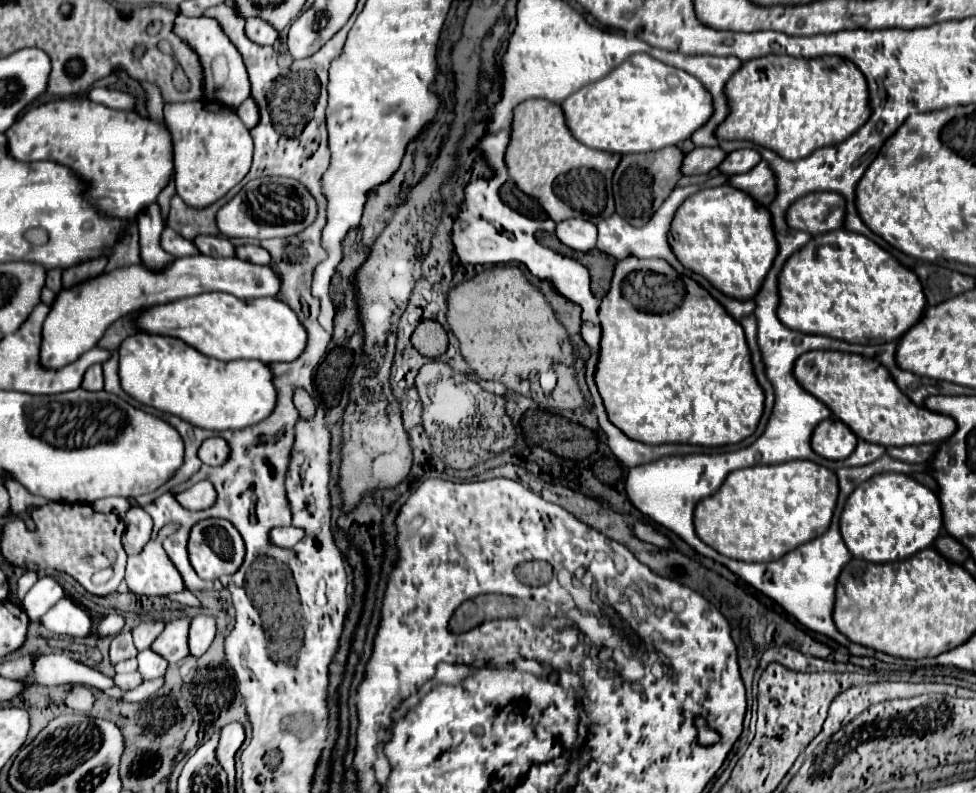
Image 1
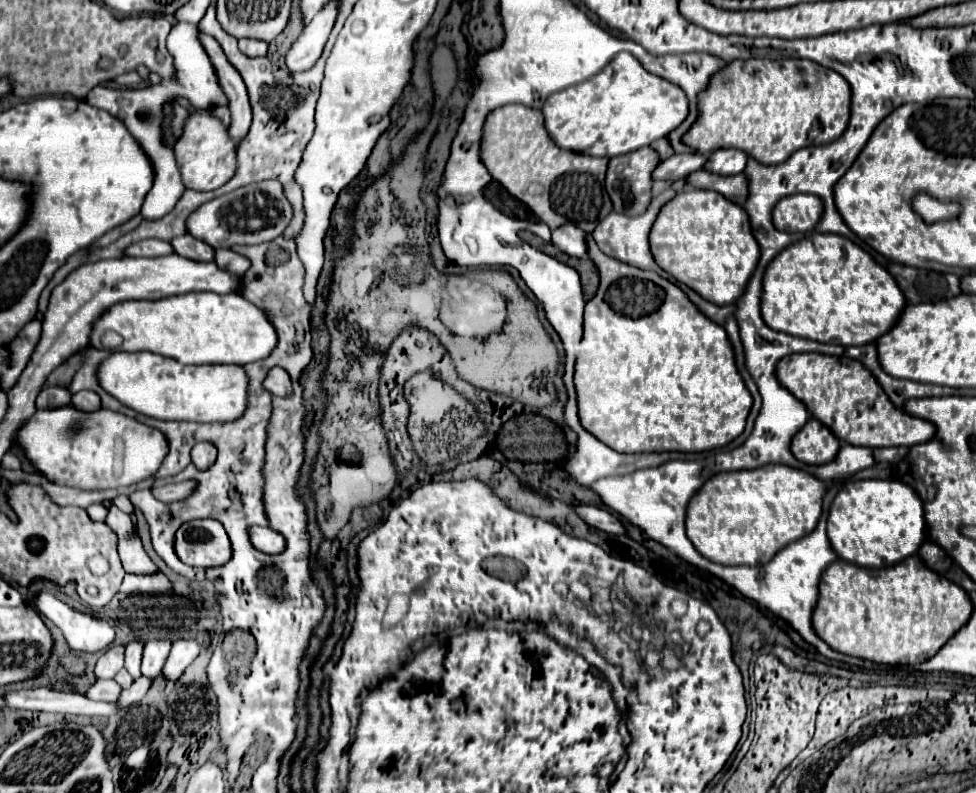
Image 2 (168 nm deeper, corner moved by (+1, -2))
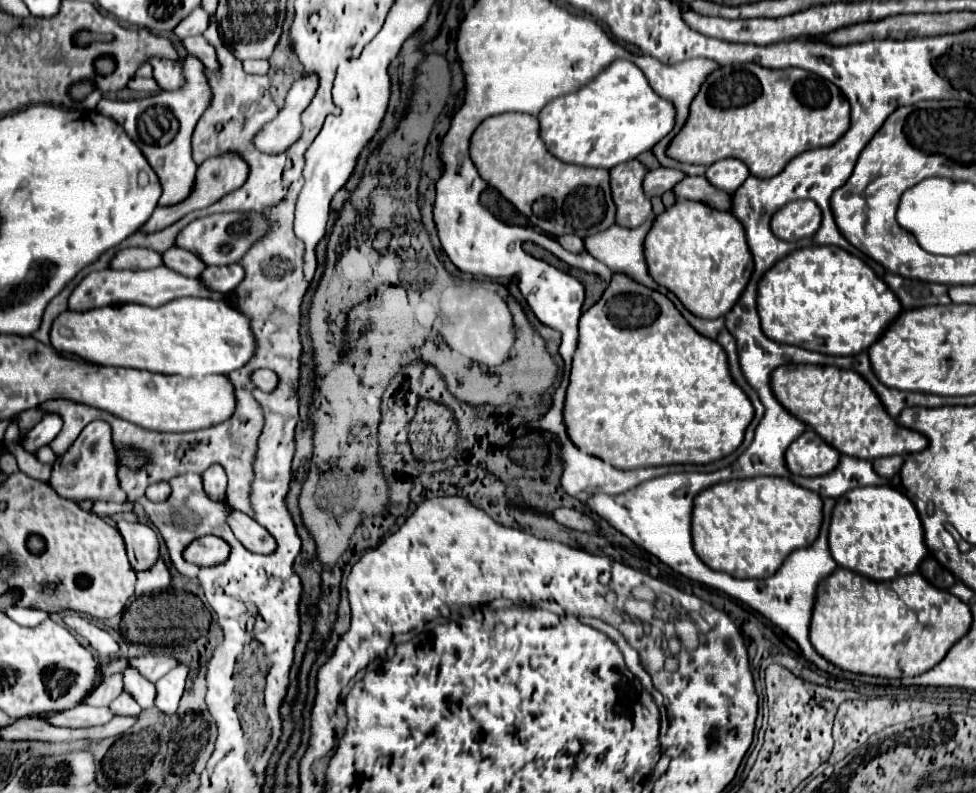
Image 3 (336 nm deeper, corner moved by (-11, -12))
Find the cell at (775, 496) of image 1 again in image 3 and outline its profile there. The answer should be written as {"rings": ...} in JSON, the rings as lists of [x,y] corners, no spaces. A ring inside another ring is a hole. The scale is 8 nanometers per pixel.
{"rings":[[[757,476],[719,482],[695,498],[693,548],[713,570],[727,572],[733,578],[767,578],[779,570],[793,550],[807,548],[817,540],[821,522],[821,496],[787,478]]]}

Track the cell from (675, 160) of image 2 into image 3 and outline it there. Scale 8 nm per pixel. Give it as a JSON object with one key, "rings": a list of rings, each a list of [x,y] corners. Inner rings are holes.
{"rings":[[[659,168],[659,170],[651,170],[645,176],[645,194],[649,198],[653,196],[663,196],[667,190],[673,190],[675,184],[679,184],[685,178],[685,174],[681,170],[673,170],[673,168]]]}

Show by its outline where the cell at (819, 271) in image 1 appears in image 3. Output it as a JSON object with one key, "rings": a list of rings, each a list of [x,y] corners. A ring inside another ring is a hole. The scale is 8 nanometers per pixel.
{"rings":[[[809,246],[791,252],[765,272],[759,282],[757,310],[765,336],[775,342],[831,356],[855,356],[865,352],[903,308],[861,258],[839,246]]]}

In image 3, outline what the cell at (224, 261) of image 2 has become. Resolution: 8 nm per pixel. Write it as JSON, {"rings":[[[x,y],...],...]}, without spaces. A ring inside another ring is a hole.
{"rings":[[[227,264],[227,266],[209,266],[205,268],[205,272],[201,274],[201,280],[209,286],[215,288],[217,292],[233,292],[233,288],[237,288],[237,284],[241,284],[241,280],[245,278],[245,270],[239,264]]]}

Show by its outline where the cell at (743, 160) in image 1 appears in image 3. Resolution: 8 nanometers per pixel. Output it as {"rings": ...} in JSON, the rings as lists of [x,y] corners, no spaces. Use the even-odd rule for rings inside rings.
{"rings":[[[725,158],[725,160],[711,164],[705,176],[715,188],[725,190],[725,192],[735,192],[749,178],[749,174],[751,172],[745,166],[745,162],[737,158]]]}

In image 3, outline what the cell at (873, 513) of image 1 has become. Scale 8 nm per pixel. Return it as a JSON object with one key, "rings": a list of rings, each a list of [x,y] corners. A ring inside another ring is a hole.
{"rings":[[[865,486],[841,496],[831,516],[829,548],[841,568],[877,582],[913,574],[929,556],[915,504],[891,486]]]}

